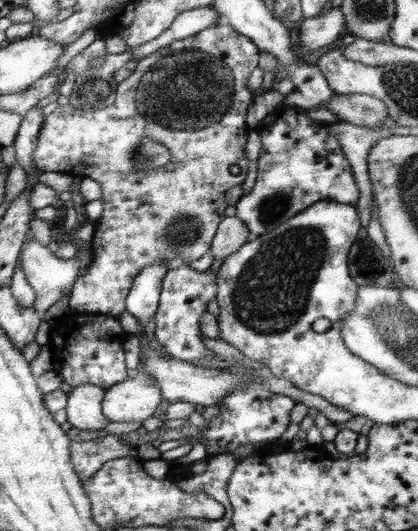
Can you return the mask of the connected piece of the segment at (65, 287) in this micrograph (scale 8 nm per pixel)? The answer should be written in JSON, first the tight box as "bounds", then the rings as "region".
{"bounds":[19,240,81,318],"region":[[[35,240],[24,243],[23,250],[20,250],[19,263],[22,263],[27,281],[36,293],[32,307],[37,311],[39,317],[44,318],[45,313],[52,305],[59,303],[63,295],[72,291],[73,284],[81,277],[79,260],[79,258],[61,259],[55,256],[53,247],[43,246]]]}

